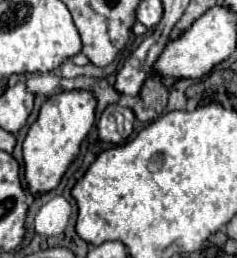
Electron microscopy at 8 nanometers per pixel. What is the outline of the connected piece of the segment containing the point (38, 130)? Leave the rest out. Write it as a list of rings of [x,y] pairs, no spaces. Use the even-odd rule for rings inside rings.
[[[74,89],[62,91],[58,95],[48,97],[42,107],[36,123],[28,129],[24,139],[24,167],[26,167],[26,183],[30,193],[48,193],[56,189],[62,175],[70,167],[70,163],[80,153],[80,143],[86,139],[94,125],[96,117],[96,99],[90,91]]]

